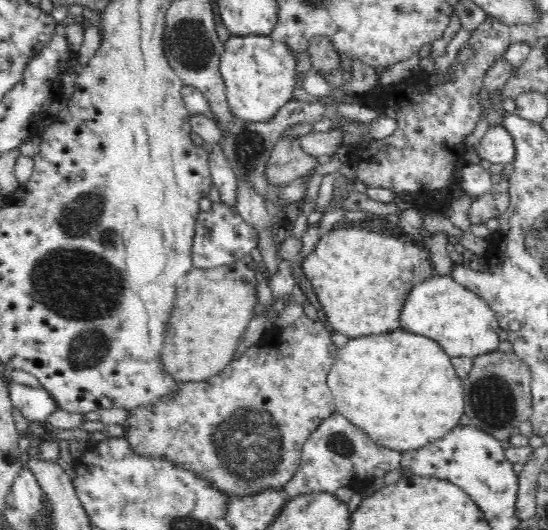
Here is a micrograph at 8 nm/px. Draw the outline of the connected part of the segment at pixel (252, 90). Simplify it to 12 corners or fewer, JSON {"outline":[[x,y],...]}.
{"outline":[[230,34],[219,71],[231,111],[270,121],[297,93],[296,57]]}

